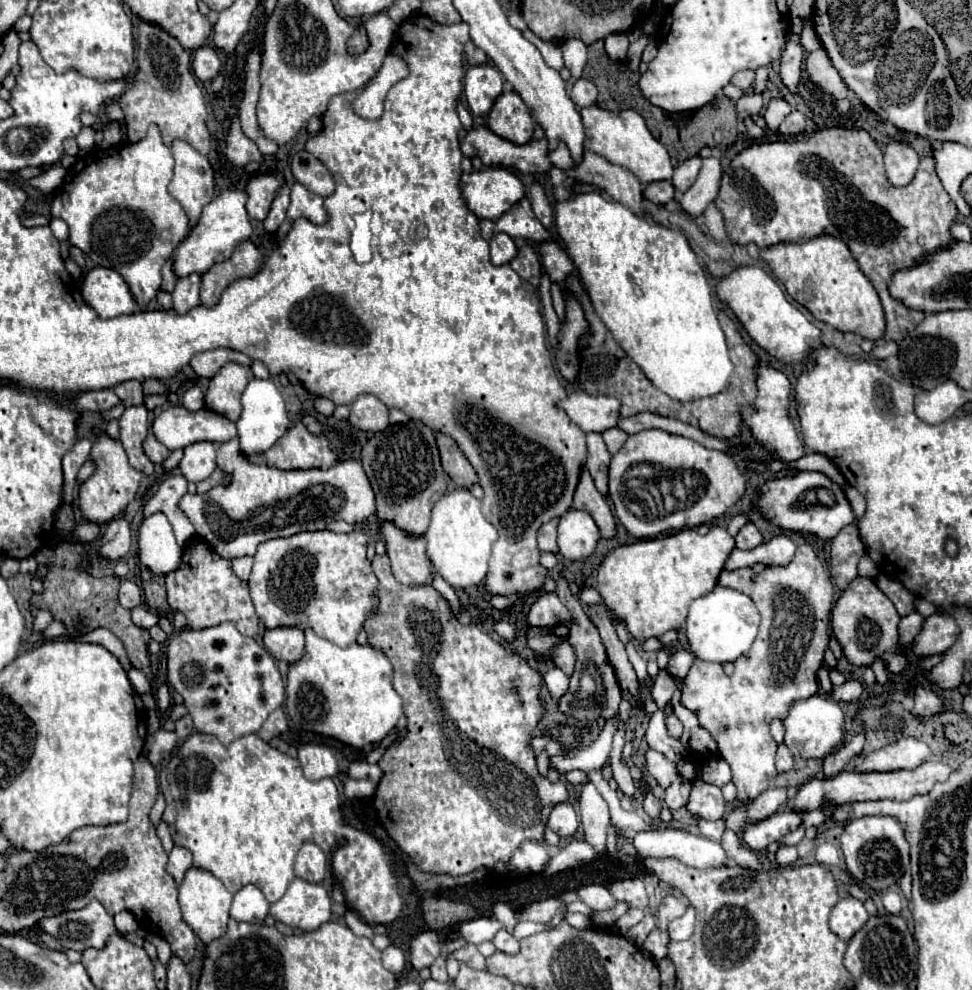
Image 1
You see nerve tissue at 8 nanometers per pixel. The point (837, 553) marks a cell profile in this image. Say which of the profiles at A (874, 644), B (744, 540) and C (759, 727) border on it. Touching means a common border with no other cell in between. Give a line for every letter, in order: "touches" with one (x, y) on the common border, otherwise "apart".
A: touches (848, 584)
B: apart
C: touches (831, 578)

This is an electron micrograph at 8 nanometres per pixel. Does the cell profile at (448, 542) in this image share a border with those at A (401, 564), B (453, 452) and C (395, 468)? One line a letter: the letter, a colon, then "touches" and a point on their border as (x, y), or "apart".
A: touches (426, 552)
B: touches (462, 487)
C: touches (431, 511)

